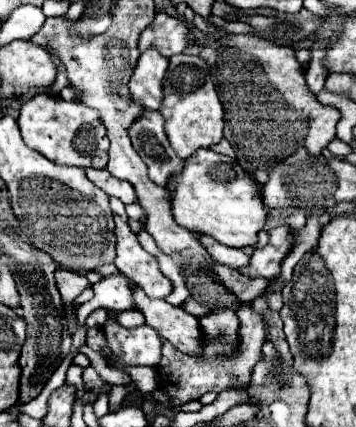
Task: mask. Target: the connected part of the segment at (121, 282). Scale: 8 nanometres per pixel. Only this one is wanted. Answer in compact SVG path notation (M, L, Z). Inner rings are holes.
M124 275L106 277L104 281L96 283L94 299L78 307L78 319L86 319L94 309L114 309L114 311L128 311L134 307L134 297L128 287L128 279Z

